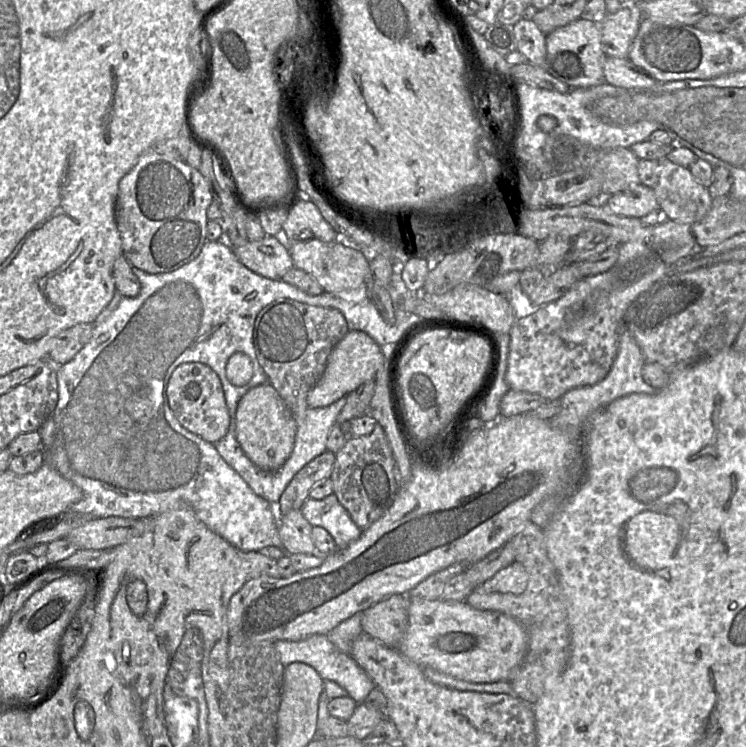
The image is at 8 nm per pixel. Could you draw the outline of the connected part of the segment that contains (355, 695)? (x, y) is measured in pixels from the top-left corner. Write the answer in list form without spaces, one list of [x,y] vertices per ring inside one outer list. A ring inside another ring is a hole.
[[[314,634],[302,640],[278,640],[274,643],[284,666],[293,662],[302,662],[312,666],[326,680],[337,682],[346,689],[357,704],[363,703],[374,688],[374,682],[368,674],[356,663],[350,654],[338,650],[326,634]]]

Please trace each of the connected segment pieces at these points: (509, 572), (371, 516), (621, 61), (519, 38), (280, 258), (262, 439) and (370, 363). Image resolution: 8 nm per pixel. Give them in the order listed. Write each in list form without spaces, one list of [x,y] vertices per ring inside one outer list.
[[[513,561],[510,565],[498,570],[478,588],[485,592],[522,592],[528,583],[528,574],[522,564]]]
[[[376,422],[369,435],[348,436],[344,446],[335,454],[330,478],[334,494],[355,524],[363,531],[387,512],[398,492],[398,486],[394,478],[392,449],[379,423]]]
[[[606,57],[603,74],[605,82],[616,87],[649,89],[660,83],[628,58]]]
[[[520,19],[514,26],[516,48],[527,59],[528,63],[545,66],[546,35],[533,20]]]
[[[274,236],[232,248],[243,265],[269,279],[282,279],[294,267],[290,251]]]
[[[265,383],[251,388],[238,402],[235,415],[236,438],[251,462],[264,471],[276,471],[293,451],[297,423],[276,389]]]
[[[349,330],[333,348],[321,378],[308,393],[308,408],[323,408],[347,396],[361,384],[375,379],[382,364],[383,348],[367,333],[360,330]]]

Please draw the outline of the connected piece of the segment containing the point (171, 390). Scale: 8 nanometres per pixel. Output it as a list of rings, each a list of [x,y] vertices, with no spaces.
[[[200,362],[180,364],[168,381],[166,395],[175,417],[187,430],[210,443],[226,435],[230,416],[219,376],[209,366]]]

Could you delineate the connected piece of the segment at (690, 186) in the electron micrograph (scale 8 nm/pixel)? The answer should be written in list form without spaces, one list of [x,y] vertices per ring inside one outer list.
[[[667,157],[658,160],[658,182],[653,188],[662,214],[679,223],[694,223],[703,219],[711,209],[713,198],[708,187],[700,184],[690,169],[671,162]]]

